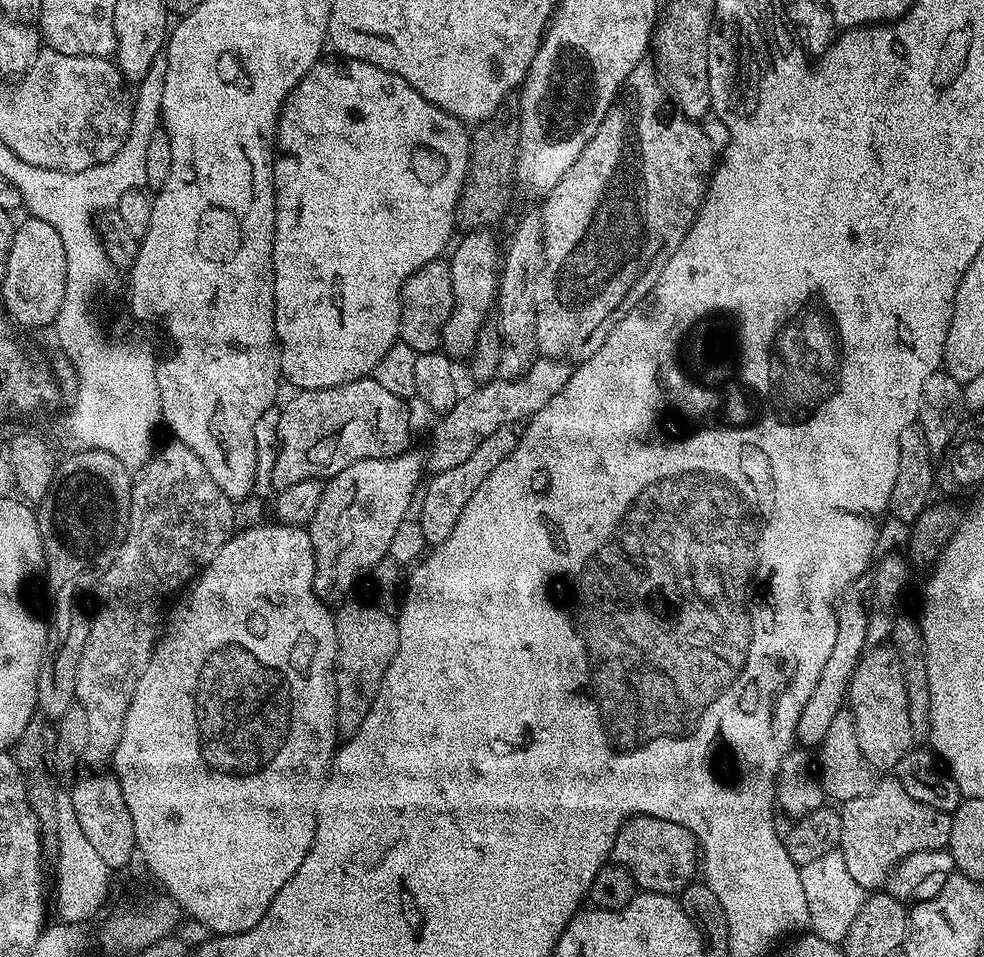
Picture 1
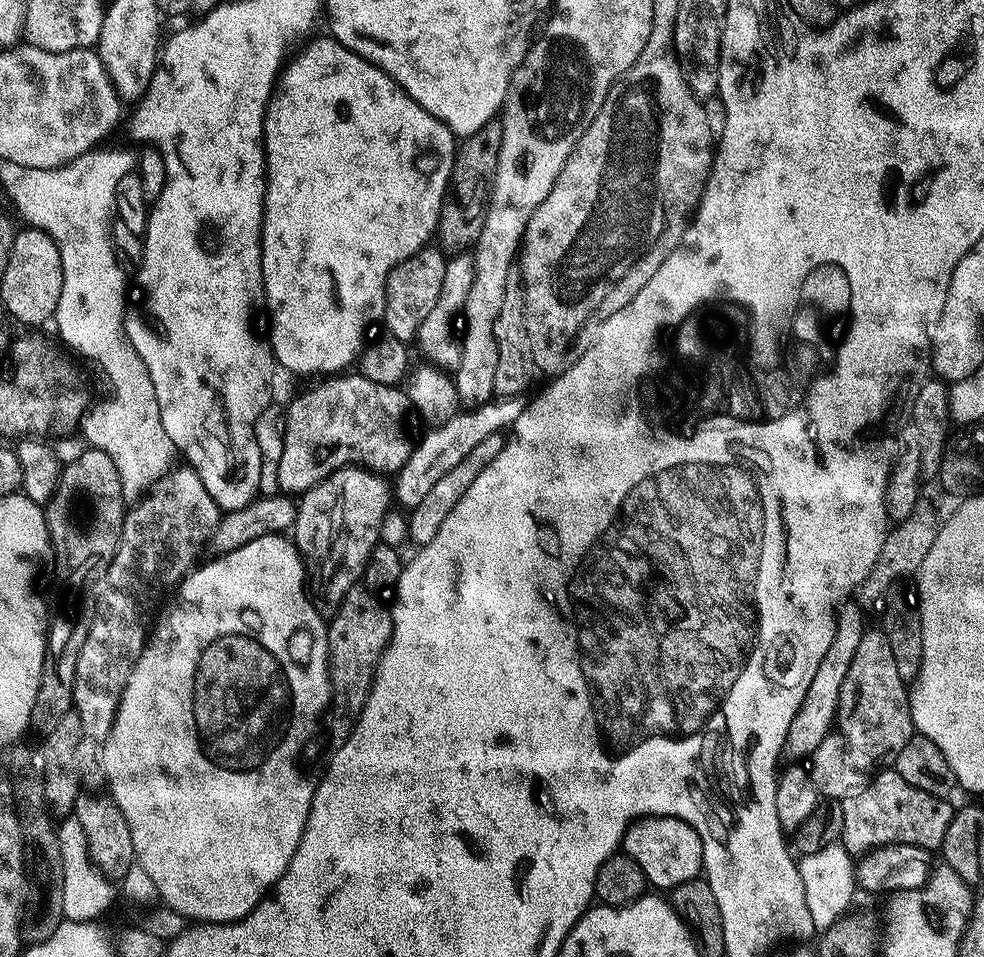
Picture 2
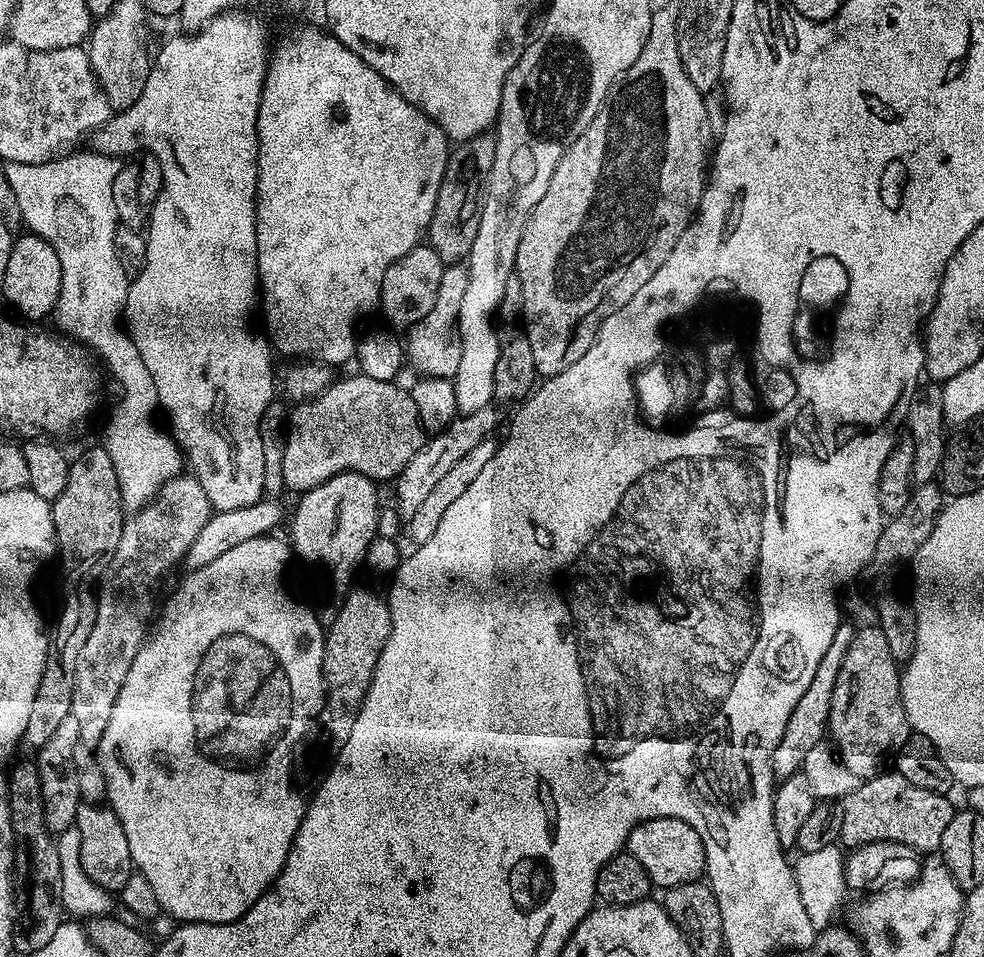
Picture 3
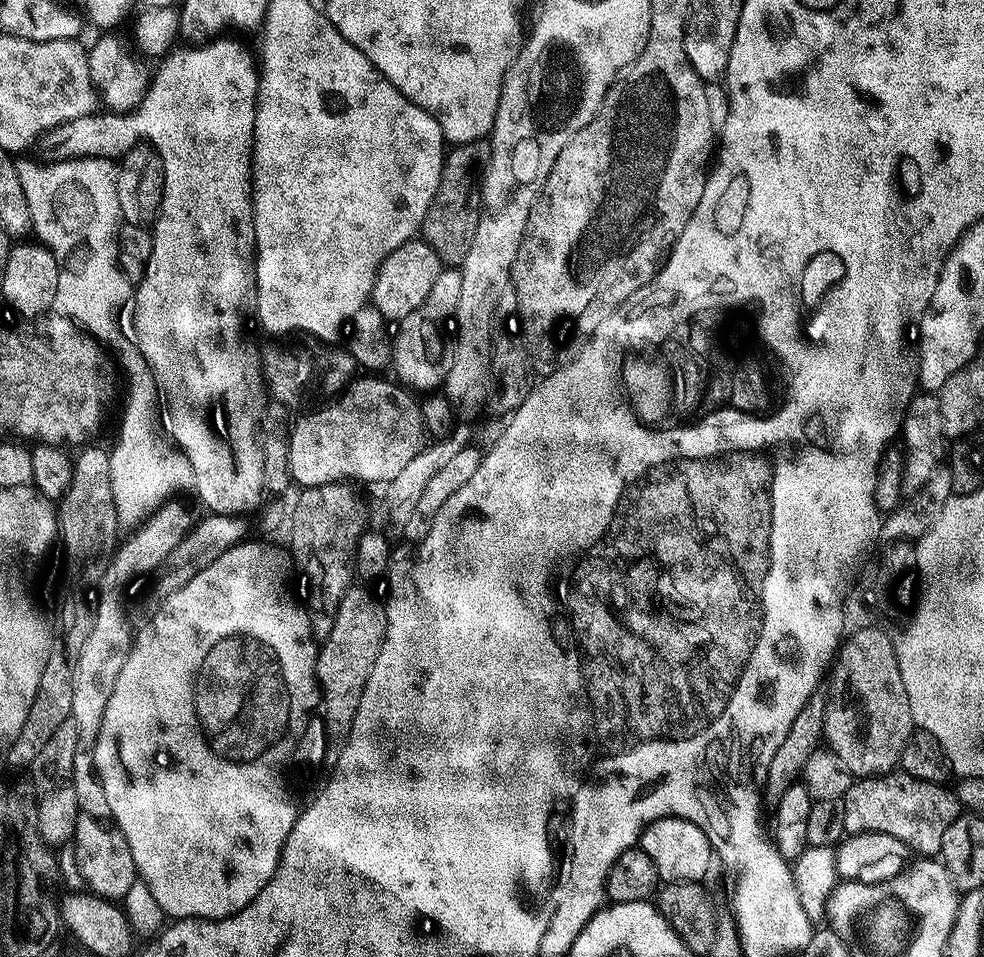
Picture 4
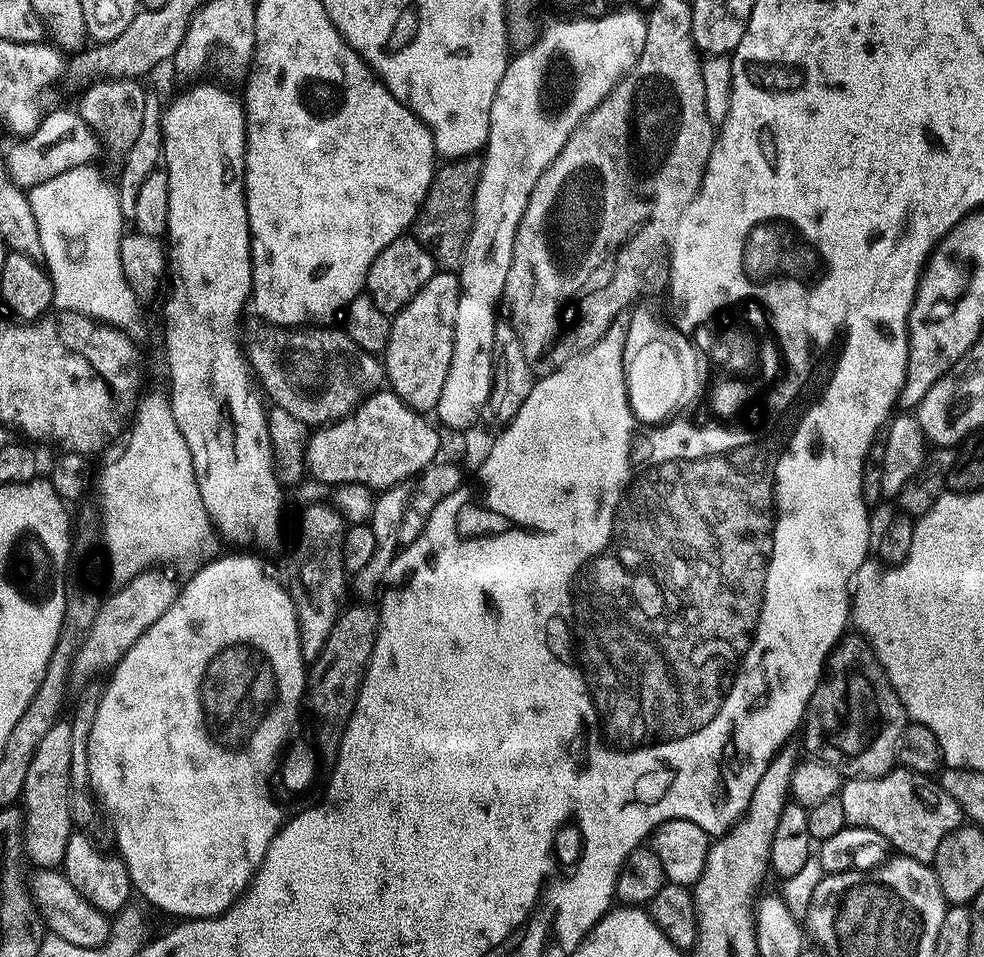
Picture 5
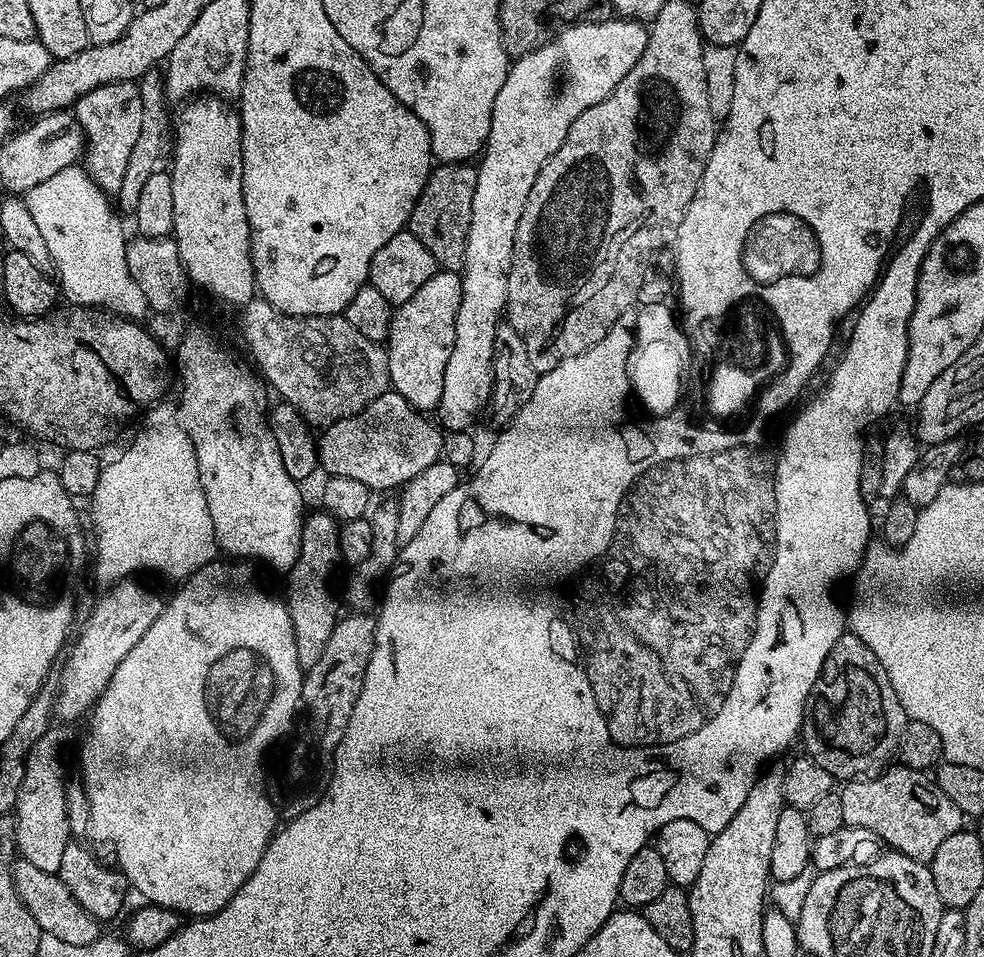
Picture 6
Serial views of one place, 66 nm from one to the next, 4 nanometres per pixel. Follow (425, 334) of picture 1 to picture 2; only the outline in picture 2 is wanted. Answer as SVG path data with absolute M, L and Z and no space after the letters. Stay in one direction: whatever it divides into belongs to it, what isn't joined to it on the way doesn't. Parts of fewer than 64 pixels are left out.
M429 246L402 262L388 277L388 306L382 321L387 335L405 342L412 342L419 337L422 322L430 315L430 310L440 301L442 278L446 278L448 260L439 247Z

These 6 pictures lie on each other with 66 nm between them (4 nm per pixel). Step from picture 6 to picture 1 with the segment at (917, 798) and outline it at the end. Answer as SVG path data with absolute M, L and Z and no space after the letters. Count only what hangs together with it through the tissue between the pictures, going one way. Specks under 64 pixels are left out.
M888 778L881 784L879 781L870 790L870 794L862 798L843 801L839 813L842 818L842 838L838 851L842 858L846 858L846 870L850 870L850 878L854 878L854 882L858 882L858 886L865 890L883 889L893 868L910 854L947 849L950 842L951 815L942 810L934 810L934 806L926 806L926 802L910 798L910 794L906 794L906 790L895 778Z

